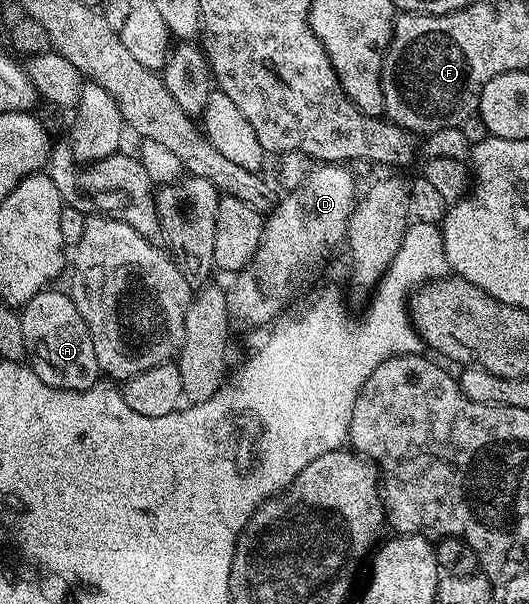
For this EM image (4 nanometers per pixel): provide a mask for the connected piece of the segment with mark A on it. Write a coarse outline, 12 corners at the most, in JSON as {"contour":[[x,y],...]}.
{"contour":[[69,292],[21,306],[30,368],[57,389],[100,381],[92,335]]}

